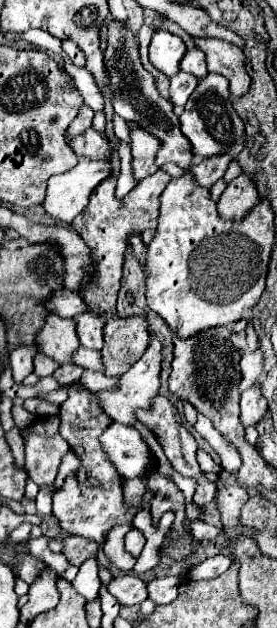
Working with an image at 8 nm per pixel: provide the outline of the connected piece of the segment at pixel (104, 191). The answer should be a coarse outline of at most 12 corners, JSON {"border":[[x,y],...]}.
{"border":[[162,169],[124,199],[114,173],[72,221],[92,267],[78,291],[88,311],[116,315],[130,235],[156,229]]}

